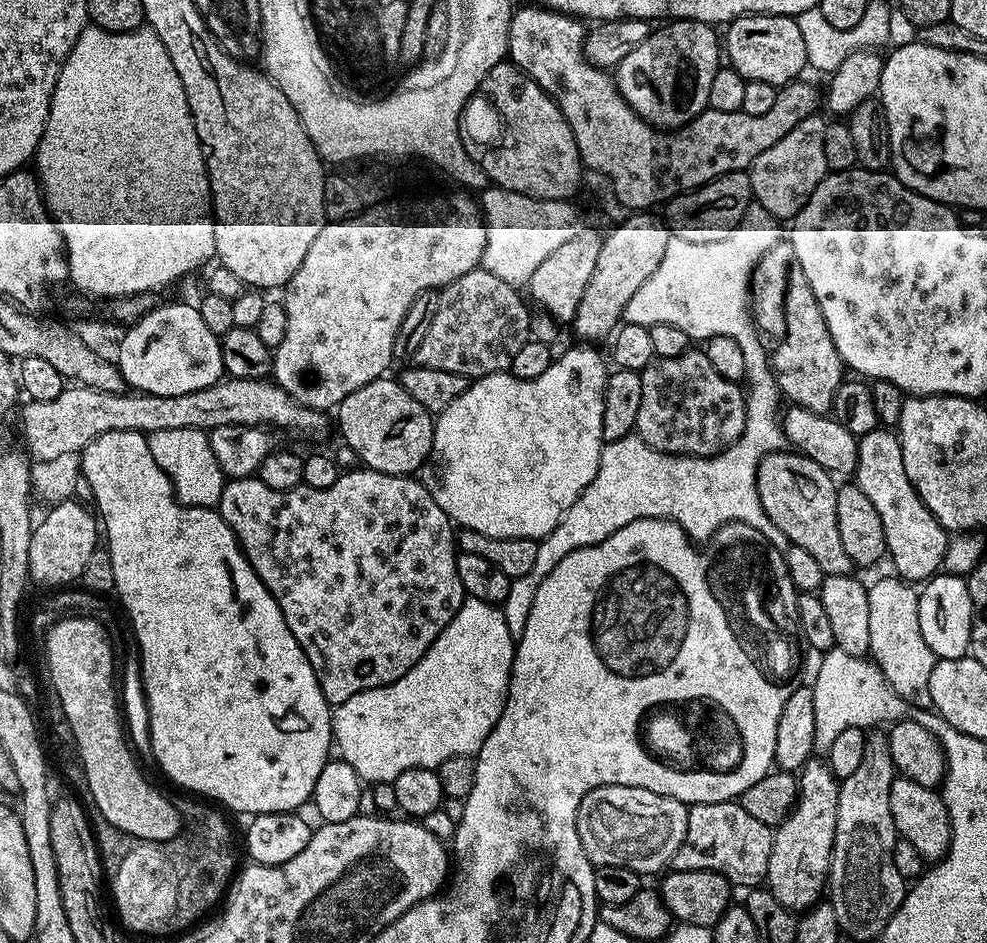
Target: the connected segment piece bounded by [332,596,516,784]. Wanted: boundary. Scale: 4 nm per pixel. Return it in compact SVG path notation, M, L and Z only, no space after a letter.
M468 596L458 610L458 614L454 614L454 618L446 626L446 630L442 630L442 634L438 634L438 638L432 643L427 654L409 672L402 674L402 678L398 678L386 686L362 690L362 694L354 694L354 698L346 698L346 702L337 704L332 708L332 738L339 759L345 760L350 766L354 766L354 770L365 782L391 784L398 778L398 774L402 774L402 770L410 770L411 768L437 769L442 762L446 762L446 758L454 758L455 756L475 757L486 742L490 730L494 730L494 726L504 709L504 703L508 697L508 683L512 673L512 656L514 653L516 653L514 638L506 626L503 611L495 604L487 604L478 598Z

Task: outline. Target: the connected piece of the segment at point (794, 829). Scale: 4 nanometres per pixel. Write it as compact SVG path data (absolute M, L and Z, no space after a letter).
M813 758L798 773L798 791L796 805L781 824L775 825L770 846L770 866L766 877L766 887L772 891L774 898L782 902L791 912L803 914L825 895L828 872L832 869L832 851L838 826L838 798L840 781L830 770L830 766L820 758Z

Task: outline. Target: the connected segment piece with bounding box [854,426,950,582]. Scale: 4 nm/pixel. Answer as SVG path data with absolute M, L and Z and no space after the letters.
M884 426L870 430L857 442L857 466L854 482L870 498L878 518L882 518L882 530L886 534L887 559L892 559L895 575L905 582L927 582L941 571L947 552L950 534L930 514L922 502L918 490L906 478L906 462L902 462L900 437Z

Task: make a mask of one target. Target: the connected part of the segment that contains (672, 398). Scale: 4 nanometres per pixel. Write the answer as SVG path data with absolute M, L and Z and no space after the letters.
M689 350L678 354L678 358L657 358L651 360L640 373L642 378L642 402L638 409L638 422L636 423L635 435L644 439L644 443L648 444L654 450L659 452L669 452L672 456L717 456L720 452L725 452L734 442L738 442L738 438L742 434L742 430L746 426L746 392L737 381L722 378L722 374L718 374L718 370L714 370L714 366L710 366L710 358L706 358L706 354L702 350Z

